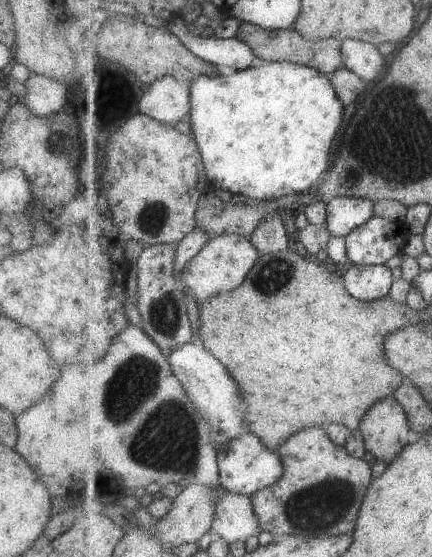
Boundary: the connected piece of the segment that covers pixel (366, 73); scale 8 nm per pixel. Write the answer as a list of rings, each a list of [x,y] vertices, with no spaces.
[[[345,40],[343,42],[343,68],[353,70],[363,80],[373,80],[381,72],[385,58],[381,52],[363,40]]]

